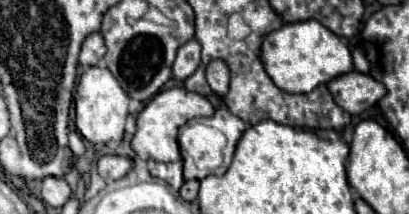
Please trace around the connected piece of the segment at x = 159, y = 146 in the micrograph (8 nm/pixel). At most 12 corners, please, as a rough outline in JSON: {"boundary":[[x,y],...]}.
{"boundary":[[163,90],[139,112],[131,148],[143,160],[181,160],[177,130],[213,116],[205,96]]}

